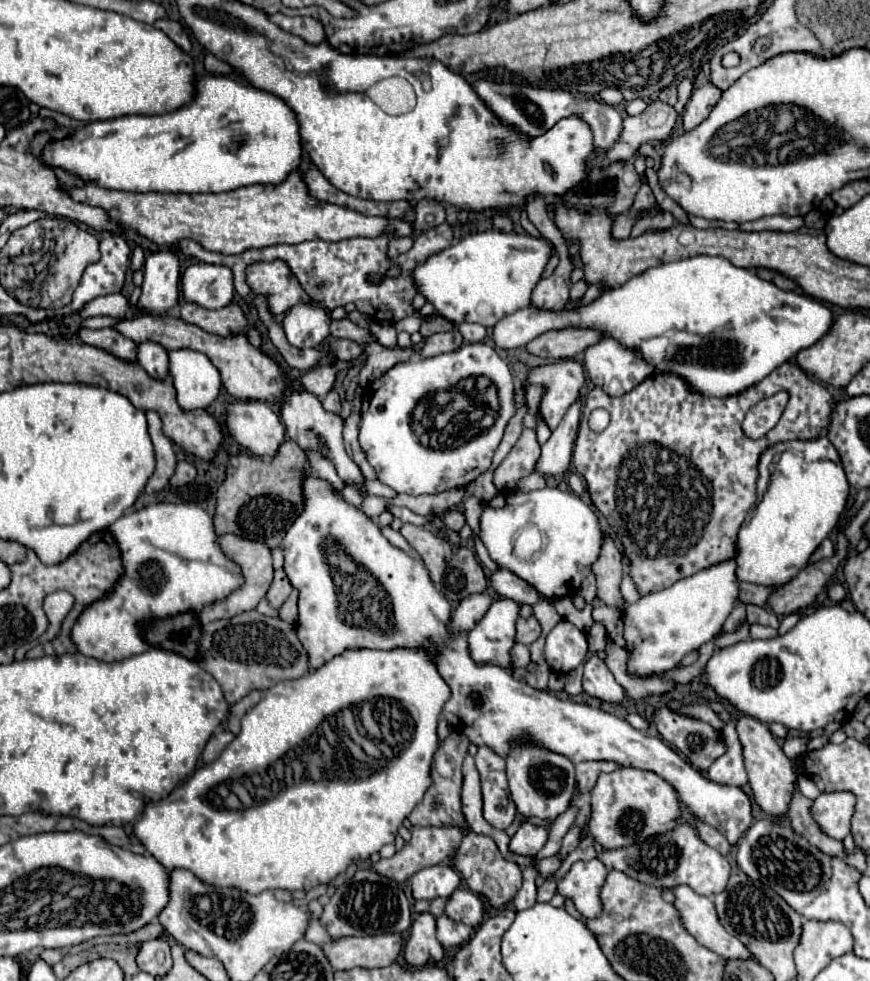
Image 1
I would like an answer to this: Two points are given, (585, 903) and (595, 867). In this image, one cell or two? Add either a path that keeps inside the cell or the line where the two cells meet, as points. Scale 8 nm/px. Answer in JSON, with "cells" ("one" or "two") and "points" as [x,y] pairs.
{"cells":"one","points":[[591,885]]}

